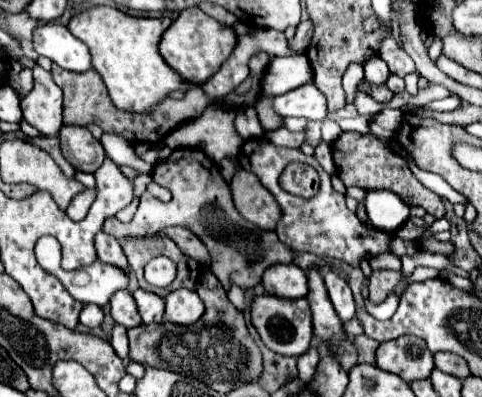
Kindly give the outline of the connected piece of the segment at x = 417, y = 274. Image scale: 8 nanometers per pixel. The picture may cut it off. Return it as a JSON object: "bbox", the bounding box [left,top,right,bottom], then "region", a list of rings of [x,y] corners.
{"bbox":[404,266,440,290],"region":[[[419,266],[413,271],[411,277],[406,282],[406,284],[404,286],[404,290],[411,283],[423,282],[430,278],[437,278],[437,277],[439,277],[439,273],[440,272],[434,268]]]}

